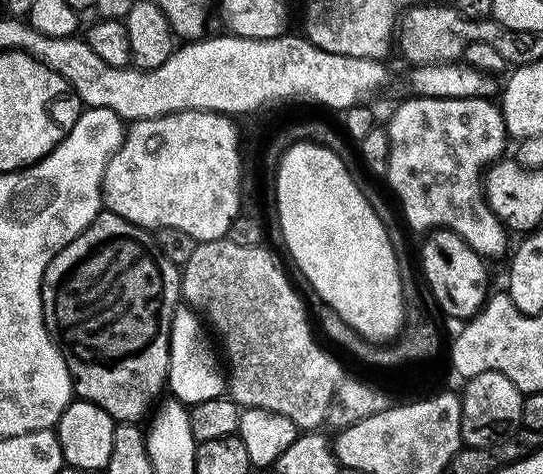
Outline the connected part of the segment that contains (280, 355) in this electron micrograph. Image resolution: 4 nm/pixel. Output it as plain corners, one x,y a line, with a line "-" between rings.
229,237
225,239
213,239
212,241
208,241
207,243
199,243
198,247
194,252
192,252
192,258
188,260
185,267
181,268
180,274
182,277
182,299
185,300
187,303
199,316
204,317
205,322
208,324
209,330
211,332
214,331
216,334
218,334
218,339
220,342
222,342
222,351
221,354
224,356
224,367
225,370
228,372
228,395
229,398
233,399
235,403
238,404
239,407
245,409
248,407
255,407
256,409
268,409
272,413
280,413
284,417
288,417
288,421
292,421
296,426
300,429
318,429
321,428
323,425
322,422
326,419
326,414
329,413
330,407
332,411
332,404
334,403
334,395
338,391
338,385
342,382
344,378
344,372
342,372
342,367
340,364
337,363
336,360
333,359
332,356
329,355
328,352
325,351
324,348
321,347
320,344
317,343
316,340
314,340
314,335
312,332
310,332
310,323
312,324
311,316
308,314
308,307
307,304
304,302
302,303
302,299
300,296
297,295
296,292
294,292
294,287
292,284
290,284
290,279
288,276
285,275
284,272
282,272
282,267
280,264
277,263
276,260
274,260
274,255
270,251
266,251
267,248
265,246
261,247
249,247
248,245
236,245
236,241
232,241
229,239

